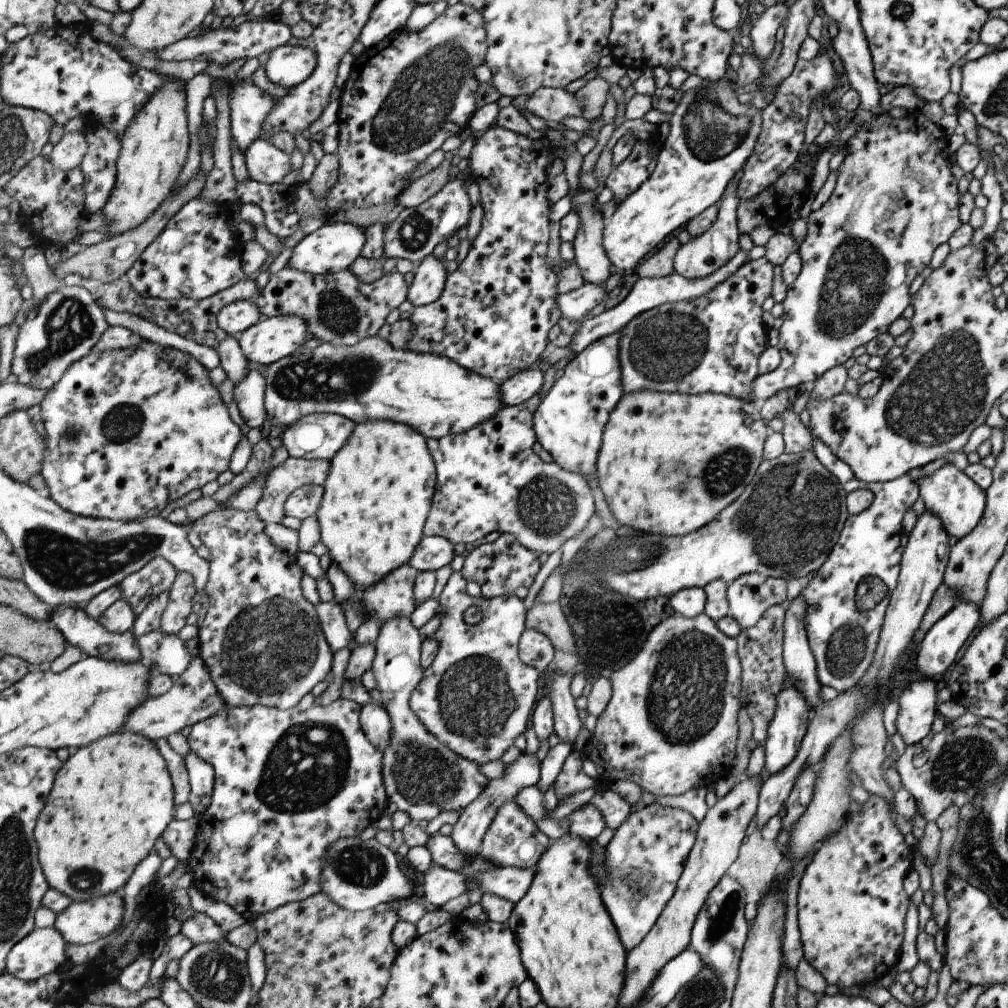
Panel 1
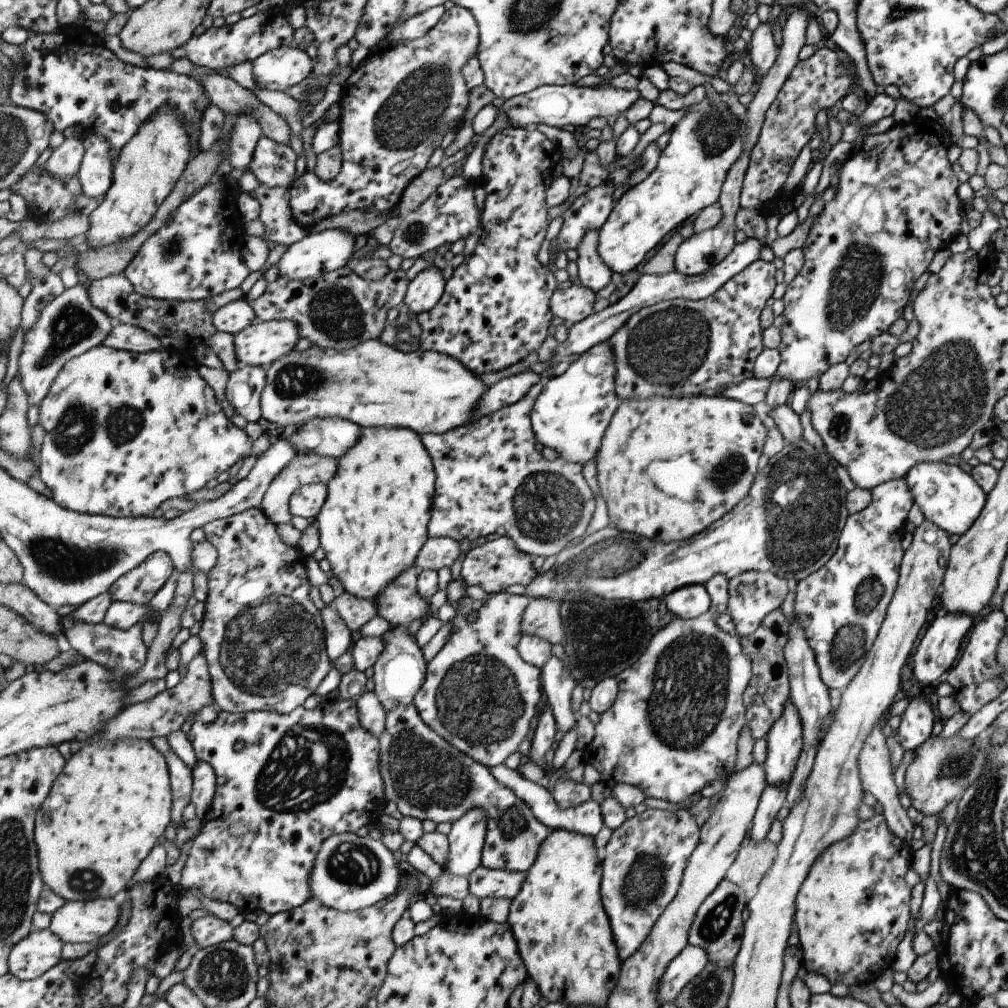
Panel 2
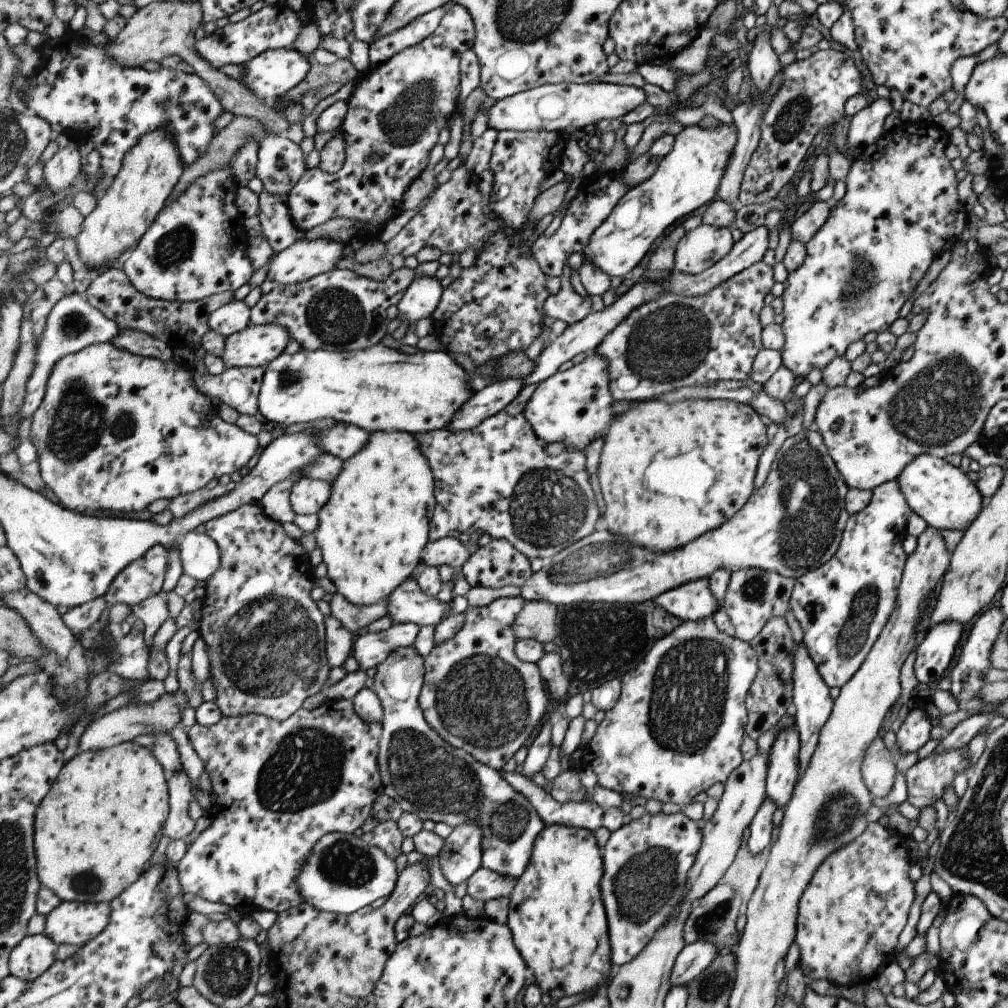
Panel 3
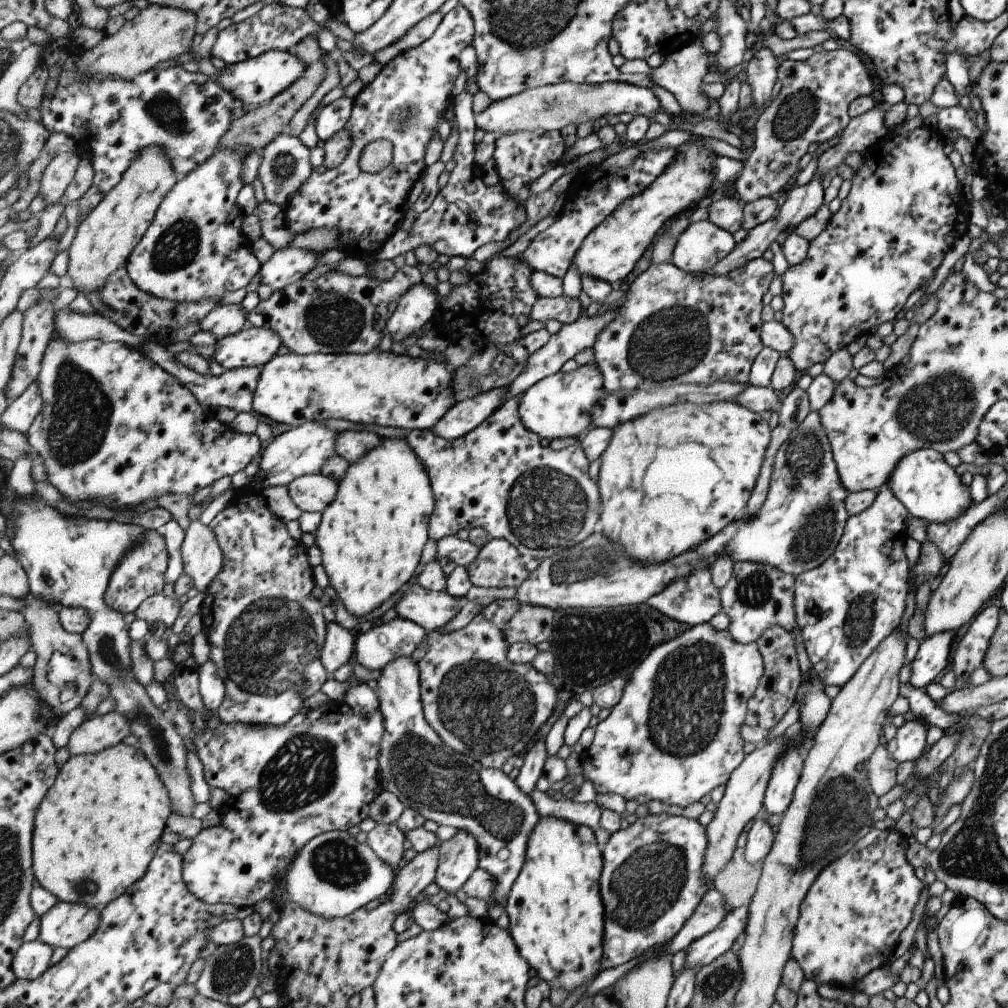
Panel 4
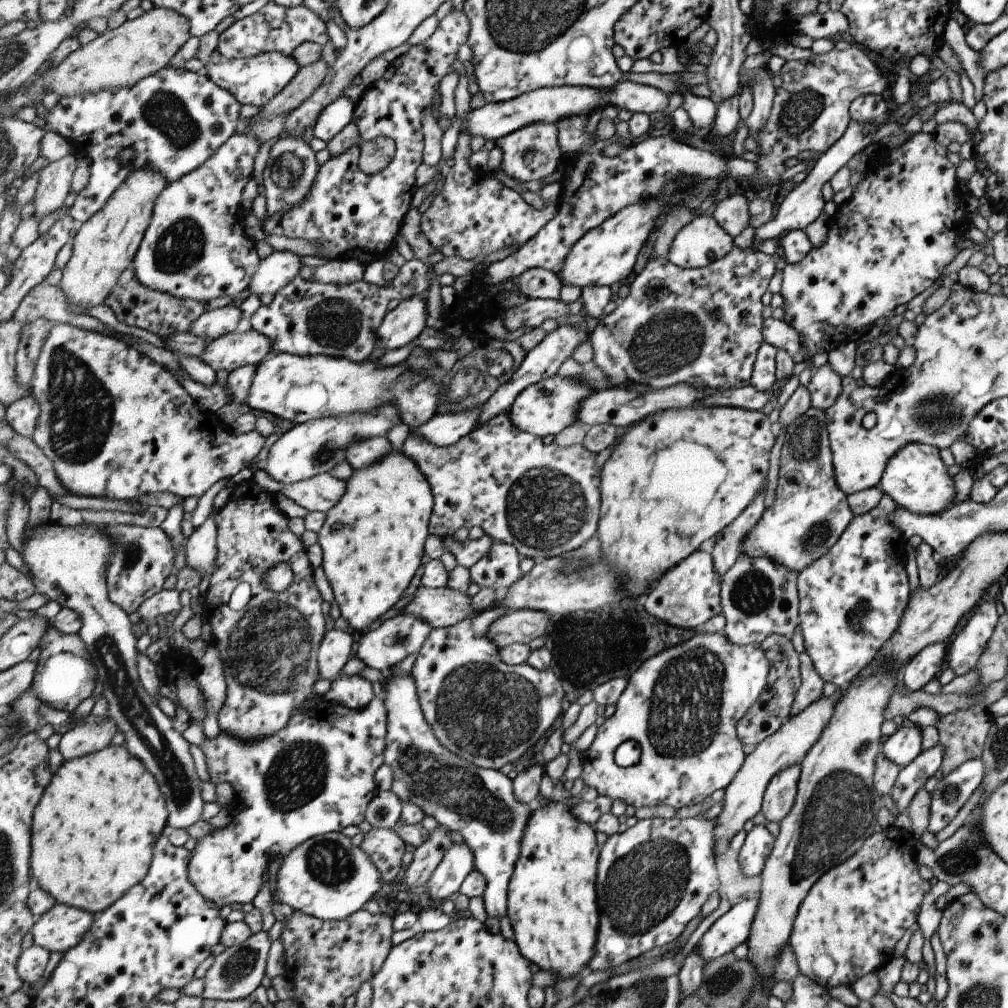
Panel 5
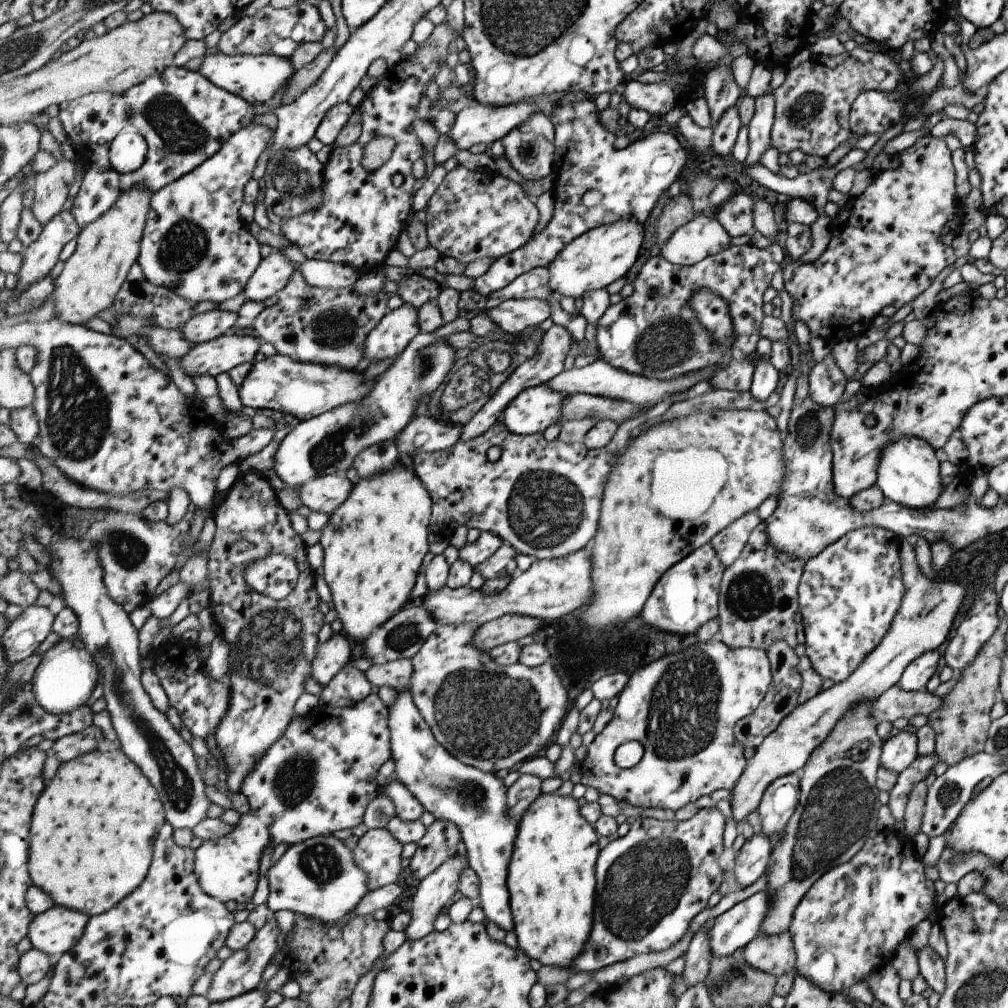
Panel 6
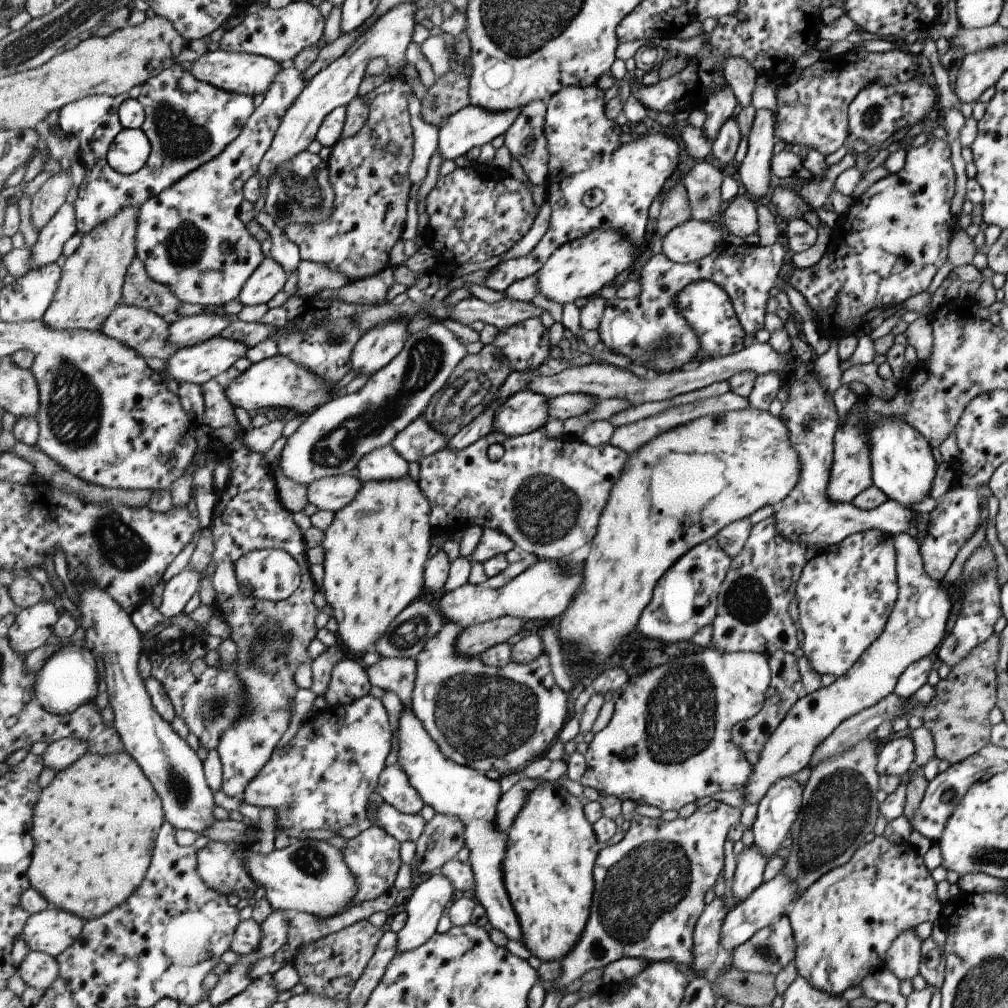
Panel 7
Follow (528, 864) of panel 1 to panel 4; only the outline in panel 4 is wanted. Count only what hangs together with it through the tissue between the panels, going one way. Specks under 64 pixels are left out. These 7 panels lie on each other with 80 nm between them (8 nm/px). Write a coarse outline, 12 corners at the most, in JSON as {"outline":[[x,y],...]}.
{"outline":[[422,672],[377,680],[385,790],[475,835],[507,902],[542,816],[427,722]]}

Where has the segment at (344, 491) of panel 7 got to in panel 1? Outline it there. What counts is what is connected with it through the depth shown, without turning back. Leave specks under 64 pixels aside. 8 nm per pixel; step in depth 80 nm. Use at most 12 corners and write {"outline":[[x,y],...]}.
{"outline":[[303,485],[285,501],[286,516],[305,520],[322,506],[324,485]]}

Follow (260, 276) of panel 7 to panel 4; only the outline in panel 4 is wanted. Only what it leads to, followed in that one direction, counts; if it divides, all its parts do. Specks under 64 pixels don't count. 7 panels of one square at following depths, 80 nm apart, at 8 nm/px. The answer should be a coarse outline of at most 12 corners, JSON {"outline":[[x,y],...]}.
{"outline":[[279,249],[259,272],[273,291],[303,279],[320,263],[317,251]]}

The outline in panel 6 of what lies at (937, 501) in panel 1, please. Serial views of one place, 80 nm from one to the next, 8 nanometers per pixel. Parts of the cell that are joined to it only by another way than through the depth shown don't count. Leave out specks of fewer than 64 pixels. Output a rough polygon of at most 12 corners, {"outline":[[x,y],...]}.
{"outline":[[911,434],[879,454],[886,501],[927,509],[944,490],[934,449]]}

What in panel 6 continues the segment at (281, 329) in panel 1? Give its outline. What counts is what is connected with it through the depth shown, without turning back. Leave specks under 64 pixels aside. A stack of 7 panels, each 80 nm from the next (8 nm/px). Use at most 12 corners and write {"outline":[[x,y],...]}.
{"outline":[[228,332],[197,344],[179,364],[191,376],[216,378],[255,364],[257,335]]}

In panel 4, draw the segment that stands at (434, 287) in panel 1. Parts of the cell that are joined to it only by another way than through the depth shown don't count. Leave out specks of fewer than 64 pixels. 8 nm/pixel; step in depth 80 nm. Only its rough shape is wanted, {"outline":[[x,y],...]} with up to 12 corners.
{"outline":[[419,283],[398,300],[386,328],[393,342],[432,322],[440,296]]}

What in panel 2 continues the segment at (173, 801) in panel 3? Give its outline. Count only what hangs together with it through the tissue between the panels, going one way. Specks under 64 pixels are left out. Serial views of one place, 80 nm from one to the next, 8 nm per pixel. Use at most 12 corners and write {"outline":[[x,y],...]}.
{"outline":[[168,737],[151,742],[170,766],[173,820],[182,823],[192,802],[192,768],[172,749]]}

